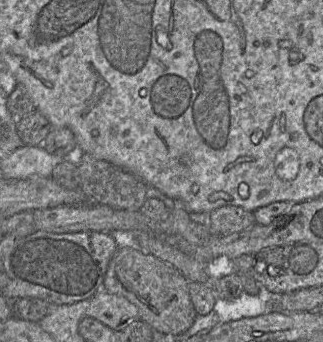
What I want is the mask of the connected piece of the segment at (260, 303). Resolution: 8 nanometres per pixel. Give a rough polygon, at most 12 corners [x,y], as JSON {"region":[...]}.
{"region":[[243,291],[217,297],[218,323],[256,317],[274,310],[274,297]]}

